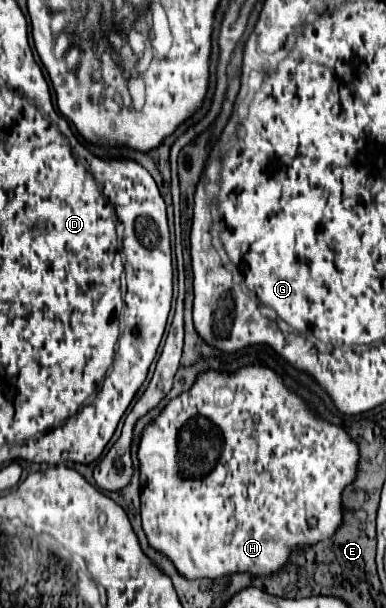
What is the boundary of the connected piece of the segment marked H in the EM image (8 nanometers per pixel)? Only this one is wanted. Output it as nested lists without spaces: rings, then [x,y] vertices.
[[[255,360],[253,364],[247,364],[229,374],[225,370],[213,370],[213,368],[201,372],[195,384],[191,386],[191,390],[169,400],[167,406],[161,410],[161,414],[143,428],[139,450],[137,450],[137,460],[139,460],[139,472],[141,472],[139,474],[141,524],[143,524],[143,532],[147,536],[149,546],[161,552],[163,556],[167,556],[183,578],[217,580],[229,574],[243,574],[243,572],[249,572],[251,576],[277,574],[279,570],[283,570],[283,566],[287,568],[291,564],[291,552],[299,548],[315,546],[331,538],[343,526],[343,492],[357,478],[359,444],[341,426],[335,426],[329,420],[321,418],[311,408],[311,404],[303,396],[287,388],[283,378],[275,370],[265,366],[263,360]]]

